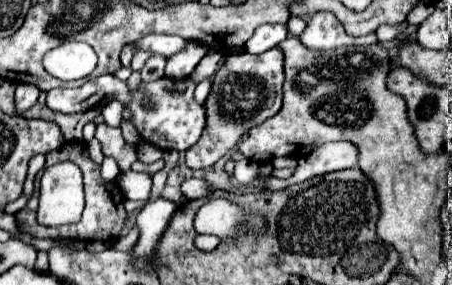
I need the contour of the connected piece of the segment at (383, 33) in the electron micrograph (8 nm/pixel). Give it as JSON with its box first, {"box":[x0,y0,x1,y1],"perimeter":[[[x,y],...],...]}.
{"box":[376,25,404,43],"perimeter":[[[381,25],[376,32],[379,43],[386,43],[392,41],[400,31],[404,29],[404,25],[396,25],[396,27],[388,27],[388,25]]]}

